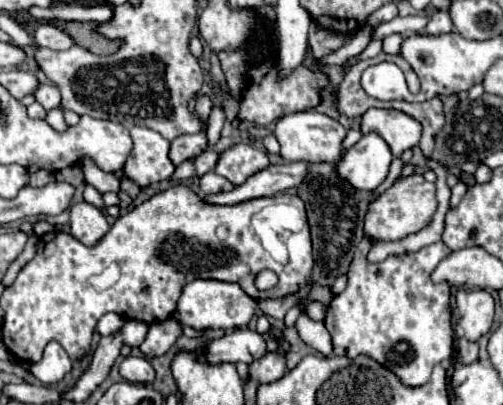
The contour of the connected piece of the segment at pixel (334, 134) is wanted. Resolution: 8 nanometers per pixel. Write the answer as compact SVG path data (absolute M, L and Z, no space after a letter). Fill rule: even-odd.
M301 111L301 113L291 113L291 115L283 115L277 121L275 127L275 137L281 145L281 157L287 163L295 163L295 161L305 161L305 163L335 163L339 161L343 149L341 149L341 141L347 135L347 131L343 129L343 125L327 115L315 113L315 111Z

